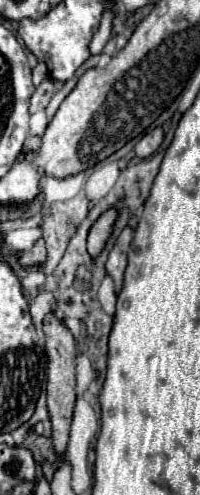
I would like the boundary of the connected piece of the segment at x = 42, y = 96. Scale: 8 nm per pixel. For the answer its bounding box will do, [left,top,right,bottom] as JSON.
[29,78,55,114]

